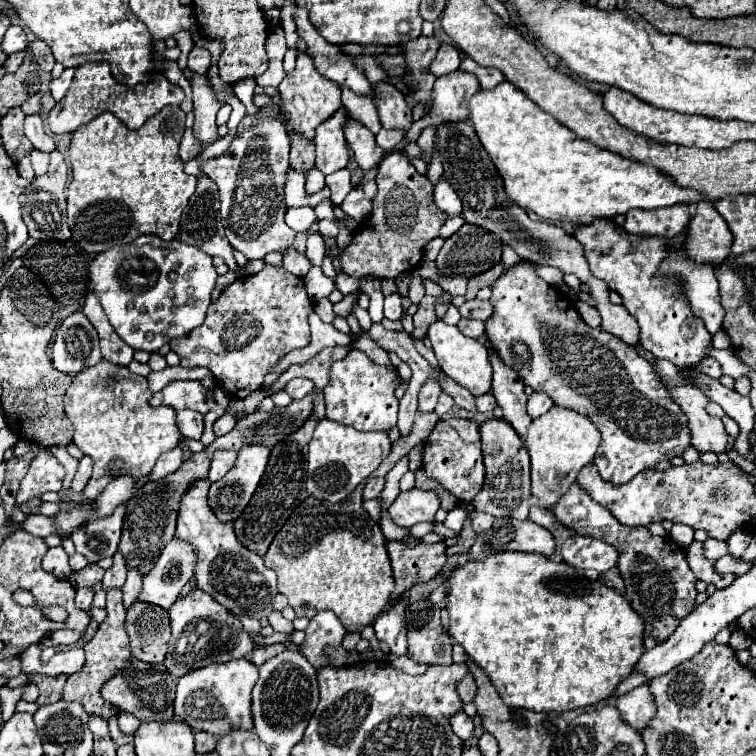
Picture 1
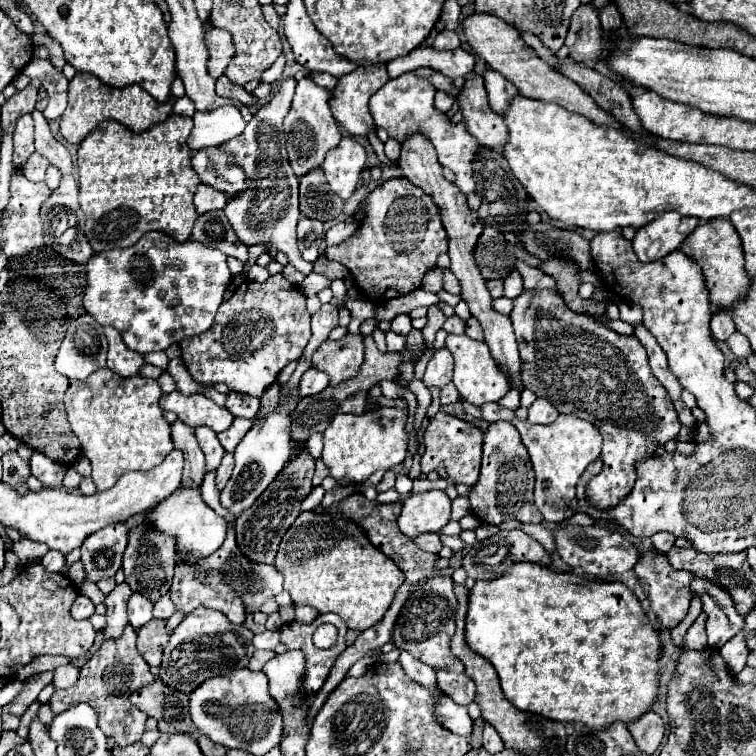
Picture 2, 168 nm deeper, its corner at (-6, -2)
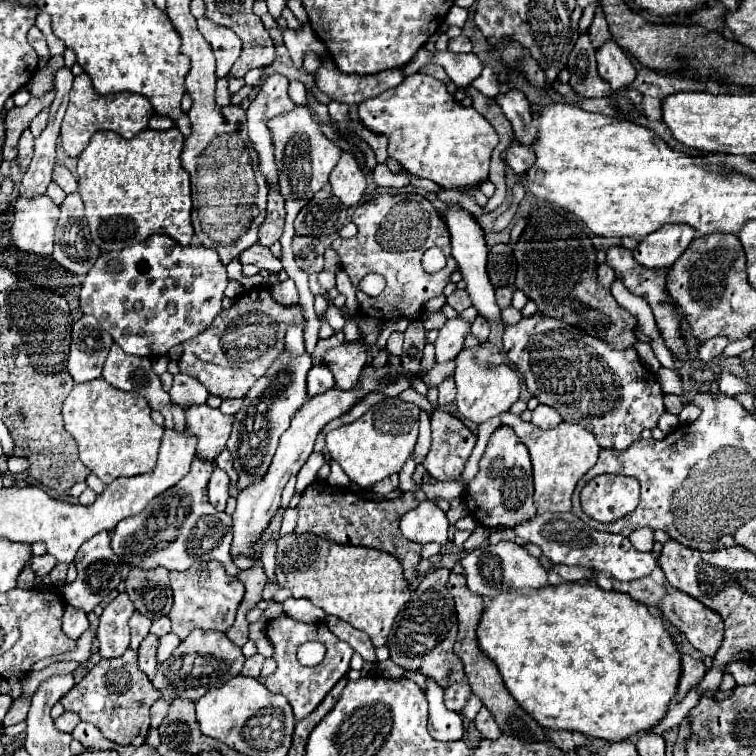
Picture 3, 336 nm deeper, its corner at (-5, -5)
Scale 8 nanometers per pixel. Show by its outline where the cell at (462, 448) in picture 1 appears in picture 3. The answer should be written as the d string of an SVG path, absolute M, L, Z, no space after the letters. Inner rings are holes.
M436 409L432 415L432 449L422 465L438 481L456 479L464 471L474 445L474 433L460 419Z

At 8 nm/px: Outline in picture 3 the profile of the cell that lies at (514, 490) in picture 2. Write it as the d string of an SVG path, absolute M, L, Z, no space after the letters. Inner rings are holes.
M502 425L498 427L480 459L480 471L468 483L464 493L464 501L470 509L470 515L480 521L480 525L496 529L496 527L516 527L518 523L536 515L536 507L532 503L532 465L526 445L520 443L516 433Z

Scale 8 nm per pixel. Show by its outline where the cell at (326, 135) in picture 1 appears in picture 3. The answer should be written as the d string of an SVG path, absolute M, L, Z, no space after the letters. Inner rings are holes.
M344 153L338 161L338 165L334 167L332 175L330 175L330 185L334 195L346 205L358 205L364 191L366 191L366 177L364 173L358 169L356 159L350 153Z

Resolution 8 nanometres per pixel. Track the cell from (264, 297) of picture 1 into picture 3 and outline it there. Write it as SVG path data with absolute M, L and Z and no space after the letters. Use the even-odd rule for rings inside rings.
M260 285L252 287L238 297L230 309L220 311L220 315L202 335L182 343L184 353L178 361L180 371L196 377L212 395L218 395L220 399L242 397L284 349L284 335L290 325L304 327L300 307L278 305L270 297L270 289Z

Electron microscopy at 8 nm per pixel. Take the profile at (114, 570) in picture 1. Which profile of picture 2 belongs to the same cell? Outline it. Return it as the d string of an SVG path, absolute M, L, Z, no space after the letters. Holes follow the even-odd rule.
M123 582L123 584L117 584L113 592L105 598L105 606L107 606L107 626L103 630L105 638L115 638L125 628L129 596L131 596L131 588L127 582Z

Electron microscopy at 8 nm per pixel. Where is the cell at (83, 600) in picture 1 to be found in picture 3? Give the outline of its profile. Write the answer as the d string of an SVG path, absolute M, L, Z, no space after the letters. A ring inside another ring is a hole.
M66 605L66 611L64 611L64 623L62 623L62 631L66 637L70 639L80 639L80 635L90 627L88 623L88 617L84 611L78 611L76 607L70 607Z

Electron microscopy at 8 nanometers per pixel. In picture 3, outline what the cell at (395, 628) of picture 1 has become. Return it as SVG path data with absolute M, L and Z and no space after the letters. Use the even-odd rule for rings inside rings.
M426 679L426 699L430 705L430 719L428 719L428 731L438 741L458 741L464 735L462 715L446 709L444 705L444 691L432 683L432 679Z

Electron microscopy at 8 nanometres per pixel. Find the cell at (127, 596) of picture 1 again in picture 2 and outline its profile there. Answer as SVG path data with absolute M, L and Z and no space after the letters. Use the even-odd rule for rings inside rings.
M133 592L127 604L127 612L129 612L129 624L133 628L141 628L143 624L147 624L151 620L151 610L153 610L153 602L147 596L141 596L139 592Z

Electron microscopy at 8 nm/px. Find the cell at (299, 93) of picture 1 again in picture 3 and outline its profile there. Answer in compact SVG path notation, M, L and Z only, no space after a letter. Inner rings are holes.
M296 107L290 113L284 113L284 115L270 119L268 129L272 135L272 145L274 145L278 183L280 183L282 197L286 201L286 223L284 223L284 233L280 237L280 243L282 243L282 257L280 259L282 259L284 271L296 283L298 293L308 295L310 293L308 275L306 275L306 271L298 271L298 265L294 263L294 257L292 257L294 219L296 219L298 211L328 183L328 175L336 167L342 151L322 135L320 127L312 121L308 109L304 109L304 107Z

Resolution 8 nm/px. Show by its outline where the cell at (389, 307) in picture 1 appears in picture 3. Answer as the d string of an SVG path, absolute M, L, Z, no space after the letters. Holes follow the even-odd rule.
M392 333L388 339L388 345L386 345L386 351L390 355L400 355L402 353L402 341L404 341L402 333Z

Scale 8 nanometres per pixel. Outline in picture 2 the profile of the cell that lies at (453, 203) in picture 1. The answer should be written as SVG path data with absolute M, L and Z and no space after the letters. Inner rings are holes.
M413 72L403 74L399 78L389 78L387 84L383 88L379 88L371 100L369 100L369 108L373 114L373 120L377 126L385 128L389 132L389 136L393 136L395 140L403 140L407 134L419 130L423 132L435 146L437 156L439 156L439 164L447 166L453 170L455 174L455 186L465 194L471 196L471 192L475 190L475 180L471 176L471 156L475 152L475 148L479 148L479 142L467 134L463 130L463 122L459 124L451 124L449 118L441 112L437 112L433 108L433 96L435 96L435 88L423 80L417 78Z

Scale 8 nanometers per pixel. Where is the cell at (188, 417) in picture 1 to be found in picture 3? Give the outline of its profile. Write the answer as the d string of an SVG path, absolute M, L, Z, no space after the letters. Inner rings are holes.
M194 459L184 479L180 479L162 495L154 497L142 513L122 519L114 527L110 547L118 555L120 563L140 569L164 567L168 571L186 571L194 563L214 559L226 567L228 575L236 577L240 573L240 569L230 559L232 515L216 511L206 495L210 471L214 471L214 463Z

